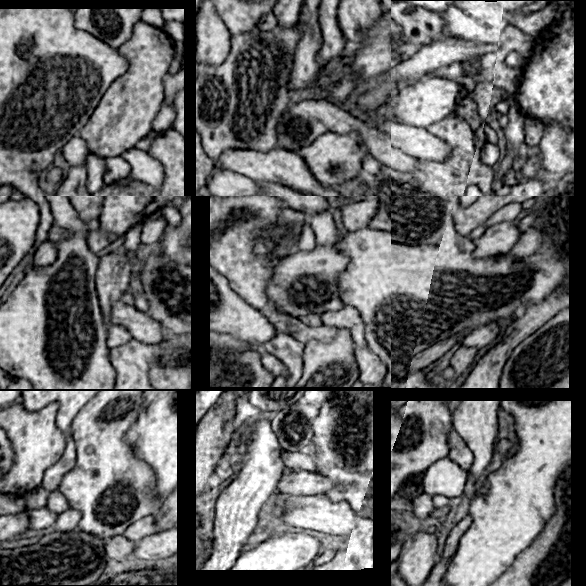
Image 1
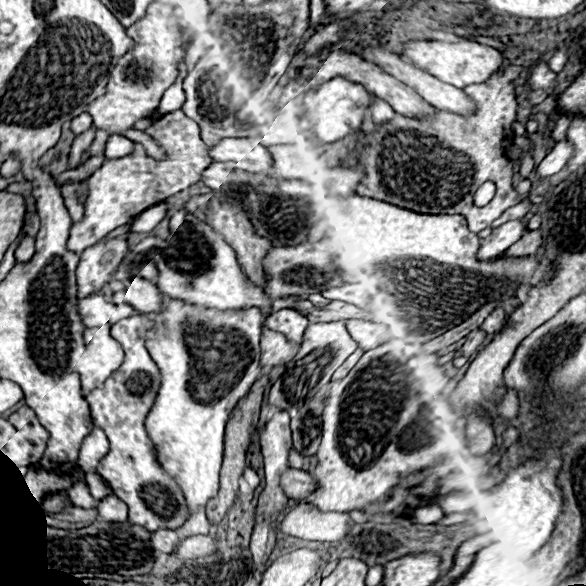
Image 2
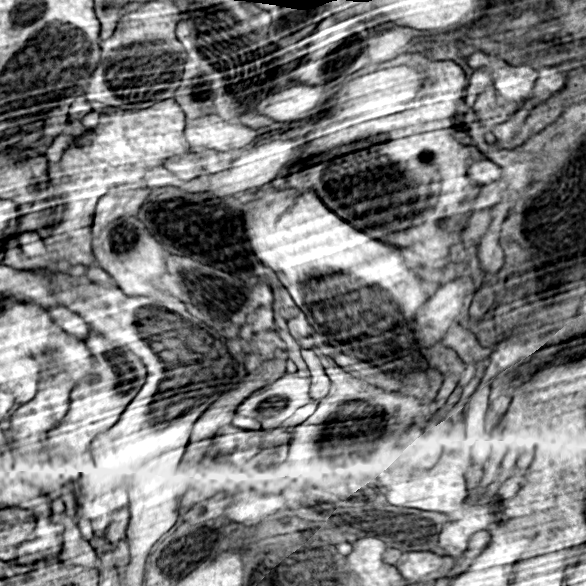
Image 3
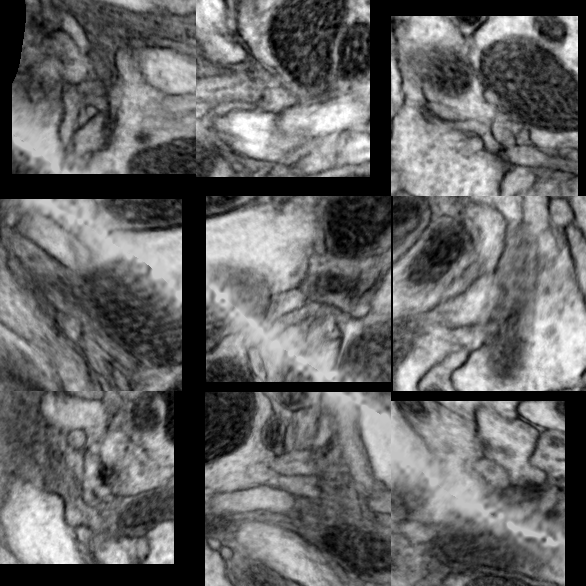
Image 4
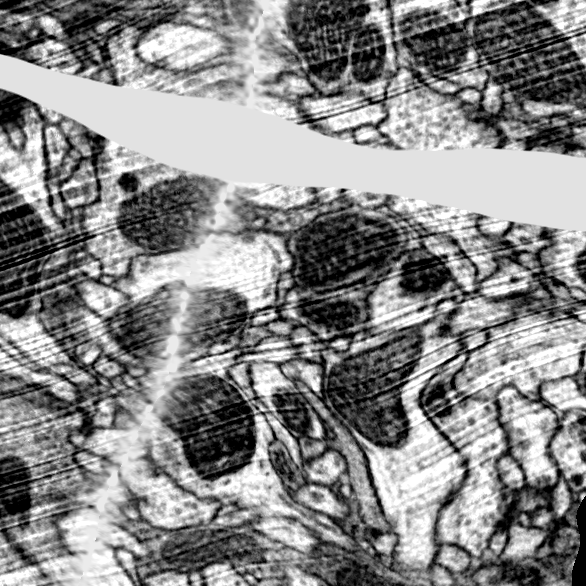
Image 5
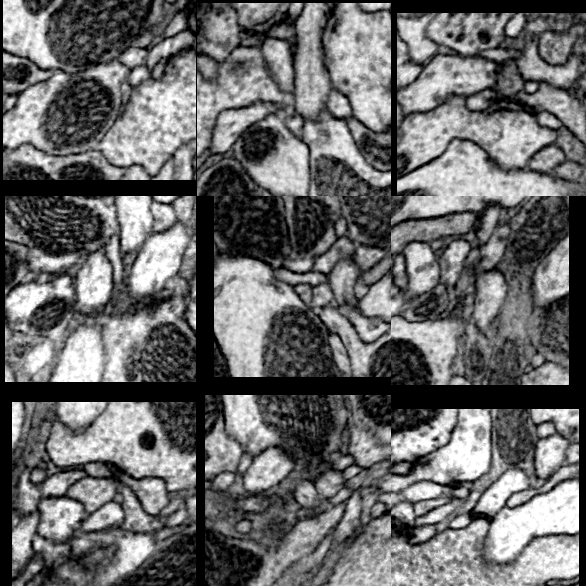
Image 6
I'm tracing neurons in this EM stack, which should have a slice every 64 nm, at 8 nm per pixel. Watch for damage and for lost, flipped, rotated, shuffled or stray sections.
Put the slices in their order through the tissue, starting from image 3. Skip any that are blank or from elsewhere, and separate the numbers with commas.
3, 6, 5, 4, 2, 1

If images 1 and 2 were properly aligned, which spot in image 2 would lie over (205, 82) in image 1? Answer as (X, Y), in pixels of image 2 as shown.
(201, 82)

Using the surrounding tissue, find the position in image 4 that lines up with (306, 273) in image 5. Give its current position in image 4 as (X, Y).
(339, 245)

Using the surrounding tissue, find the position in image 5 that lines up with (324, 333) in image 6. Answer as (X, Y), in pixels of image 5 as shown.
(234, 331)

